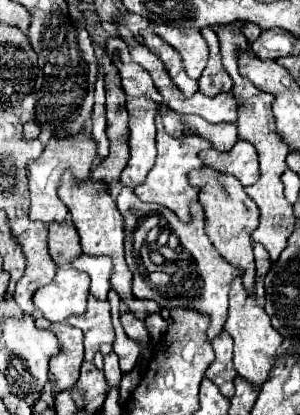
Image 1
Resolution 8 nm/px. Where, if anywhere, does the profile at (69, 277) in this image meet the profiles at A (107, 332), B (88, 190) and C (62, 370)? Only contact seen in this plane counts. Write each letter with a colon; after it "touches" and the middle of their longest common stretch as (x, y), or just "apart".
A: touches (82, 313)
B: apart
C: touches (50, 320)

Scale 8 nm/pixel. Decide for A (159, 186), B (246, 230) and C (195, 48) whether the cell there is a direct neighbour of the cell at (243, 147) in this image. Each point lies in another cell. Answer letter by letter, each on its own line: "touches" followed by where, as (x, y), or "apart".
A: touches (199, 155)
B: touches (225, 173)
C: apart

